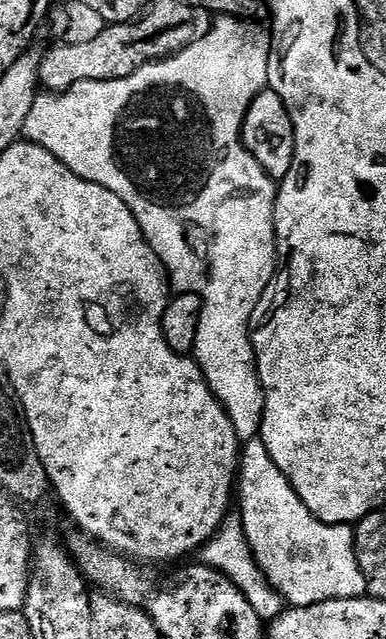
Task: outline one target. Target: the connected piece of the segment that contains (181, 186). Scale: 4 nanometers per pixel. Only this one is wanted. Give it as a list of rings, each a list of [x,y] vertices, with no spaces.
[[[220,16],[216,21],[219,22],[212,29],[210,26],[189,47],[173,54],[172,57],[164,57],[162,61],[151,61],[145,67],[133,71],[133,75],[129,75],[125,79],[82,81],[72,89],[66,89],[63,93],[36,96],[33,111],[29,111],[29,117],[25,119],[23,137],[30,141],[32,145],[40,145],[45,151],[49,151],[58,161],[65,163],[65,167],[69,167],[69,171],[73,171],[81,179],[92,181],[109,191],[113,191],[113,195],[117,195],[117,199],[121,199],[121,203],[125,203],[125,207],[129,207],[129,211],[133,211],[145,239],[153,247],[153,251],[159,256],[159,261],[163,264],[164,270],[169,274],[170,288],[176,294],[198,293],[199,298],[203,300],[193,356],[196,363],[201,367],[209,387],[215,392],[216,399],[222,403],[223,410],[229,415],[229,419],[235,428],[235,434],[239,436],[240,442],[246,444],[241,449],[241,460],[237,474],[237,509],[239,505],[240,514],[235,513],[236,511],[228,512],[226,519],[221,523],[221,527],[206,541],[203,548],[198,550],[197,557],[202,564],[208,565],[210,569],[221,575],[225,575],[225,579],[229,579],[233,583],[233,587],[237,587],[237,591],[241,591],[241,595],[245,595],[245,599],[249,599],[249,607],[253,607],[253,611],[257,611],[259,618],[264,623],[269,623],[283,612],[285,608],[283,597],[287,600],[286,604],[291,607],[312,605],[329,599],[349,599],[350,597],[364,596],[367,593],[367,584],[355,554],[354,528],[351,525],[327,525],[323,521],[317,520],[309,511],[309,507],[305,507],[303,500],[297,496],[295,488],[289,483],[287,476],[279,470],[277,463],[273,463],[273,459],[262,439],[256,439],[259,437],[259,428],[263,422],[263,388],[259,382],[259,371],[255,368],[255,348],[251,346],[249,330],[253,311],[260,299],[263,298],[263,293],[273,284],[277,272],[277,242],[275,239],[275,194],[277,185],[273,178],[261,167],[261,163],[257,163],[257,159],[253,159],[251,152],[244,149],[243,120],[253,103],[253,99],[257,99],[257,95],[268,88],[269,37],[268,34],[267,37],[263,34],[261,26],[250,25],[247,22],[250,20],[247,19]]]

